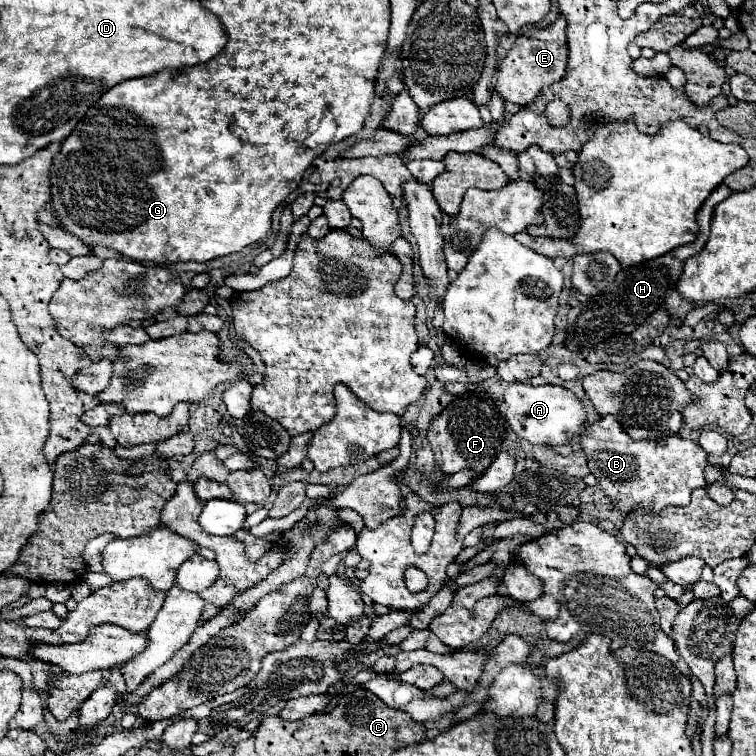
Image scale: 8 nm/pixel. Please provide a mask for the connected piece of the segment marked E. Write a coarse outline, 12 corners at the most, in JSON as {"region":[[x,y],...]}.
{"region":[[566,21],[522,33],[498,71],[502,99],[526,105],[562,79]]}

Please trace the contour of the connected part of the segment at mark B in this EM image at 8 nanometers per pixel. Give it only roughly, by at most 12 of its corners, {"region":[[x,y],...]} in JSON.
{"region":[[606,415],[582,433],[622,517],[686,507],[706,485],[692,439],[632,441]]}

